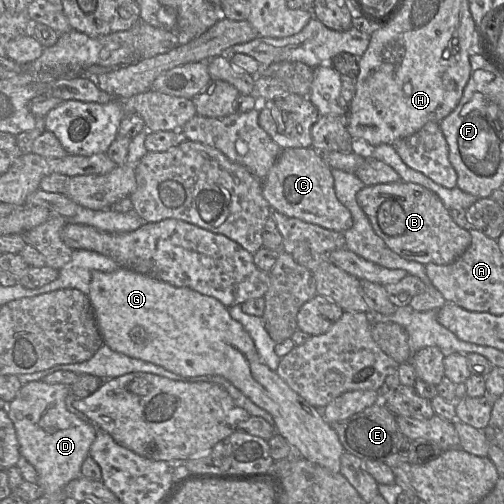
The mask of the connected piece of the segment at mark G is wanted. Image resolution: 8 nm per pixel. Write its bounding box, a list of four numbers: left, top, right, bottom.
[87,268,345,472]

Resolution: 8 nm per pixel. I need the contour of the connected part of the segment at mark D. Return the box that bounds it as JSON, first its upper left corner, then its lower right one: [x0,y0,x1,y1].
[6,381,96,496]

